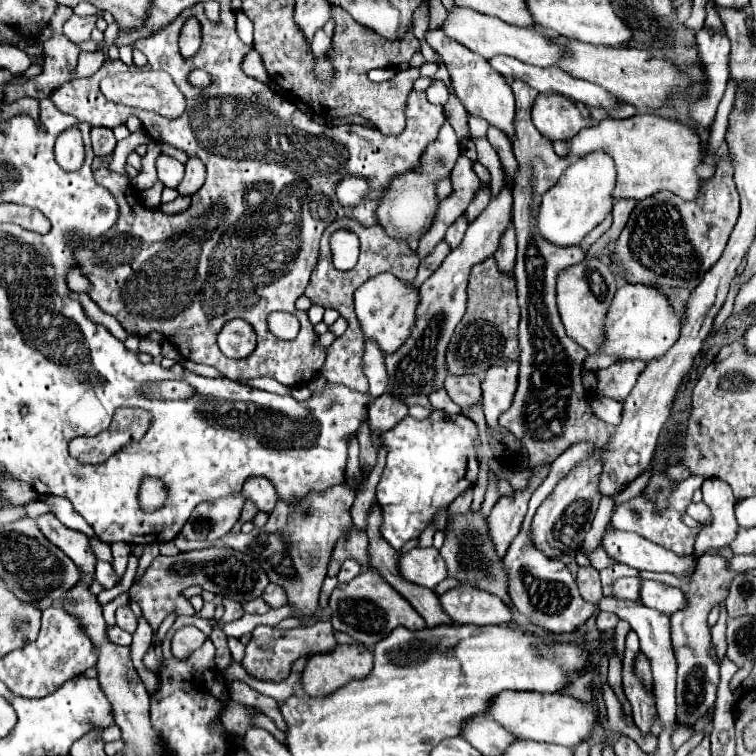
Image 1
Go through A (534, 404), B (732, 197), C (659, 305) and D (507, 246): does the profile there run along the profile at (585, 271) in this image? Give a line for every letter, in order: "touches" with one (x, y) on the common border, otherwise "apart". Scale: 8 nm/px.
A: touches (558, 309)
B: touches (612, 271)
C: touches (605, 320)
D: apart

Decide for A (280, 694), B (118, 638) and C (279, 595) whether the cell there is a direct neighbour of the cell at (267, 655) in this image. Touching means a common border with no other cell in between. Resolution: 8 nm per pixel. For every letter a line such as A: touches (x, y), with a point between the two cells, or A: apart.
A: touches (269, 680)
B: apart
C: apart

